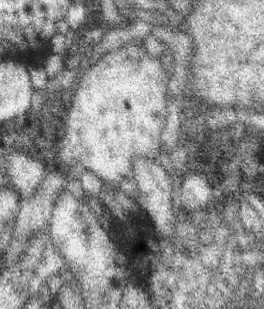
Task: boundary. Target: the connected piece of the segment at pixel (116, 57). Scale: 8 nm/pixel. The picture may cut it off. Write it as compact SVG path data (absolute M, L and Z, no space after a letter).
M128 40L128 42L123 44L121 48L112 50L112 52L107 54L106 58L104 58L102 62L98 62L98 65L94 66L94 68L90 69L87 73L84 73L80 80L78 80L78 88L76 88L73 96L70 96L69 102L66 106L64 113L65 135L56 141L56 159L52 164L64 164L64 167L68 170L71 165L76 164L76 162L80 162L85 169L94 172L94 174L96 174L96 176L105 184L115 188L120 180L124 180L124 178L128 178L128 180L132 179L132 156L157 158L158 162L160 162L158 158L159 145L161 144L160 140L162 130L164 128L164 124L166 124L166 105L164 104L164 84L166 84L166 77L164 77L164 73L162 73L162 67L160 67L160 65L161 62L159 62L159 60L152 58L152 56L146 52L142 40Z

